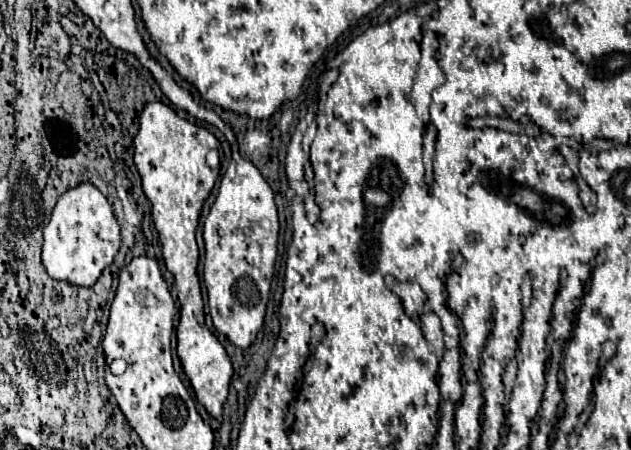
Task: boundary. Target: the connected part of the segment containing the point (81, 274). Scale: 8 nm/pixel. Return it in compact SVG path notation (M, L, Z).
M83 183L75 189L69 189L67 193L63 193L59 197L59 201L51 213L51 221L43 229L43 237L45 237L45 241L43 241L41 259L43 259L47 273L53 279L65 281L65 283L75 285L75 287L93 287L95 281L101 277L103 269L113 263L113 259L119 251L119 245L121 245L121 233L119 233L119 225L115 221L113 209L107 203L105 195L97 187L93 187L91 183Z

